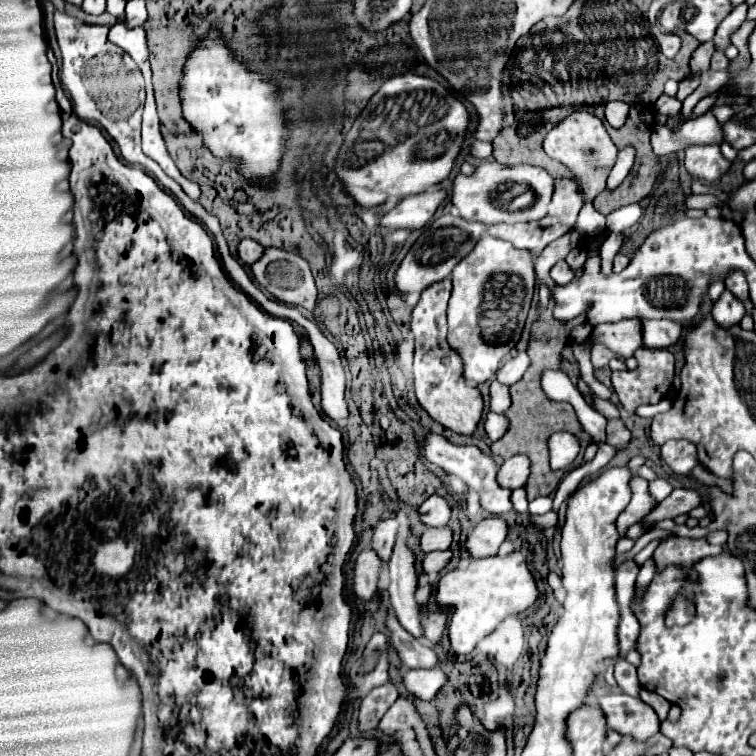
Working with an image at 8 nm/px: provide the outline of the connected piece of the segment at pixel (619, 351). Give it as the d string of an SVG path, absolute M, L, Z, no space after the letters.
M624 319L618 323L600 323L590 333L590 345L606 345L616 355L628 359L642 347L642 331L638 319Z

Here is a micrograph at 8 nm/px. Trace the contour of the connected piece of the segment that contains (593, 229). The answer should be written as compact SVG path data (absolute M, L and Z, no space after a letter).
M586 203L578 215L576 227L586 231L588 235L598 235L606 231L606 217L594 209L592 203Z

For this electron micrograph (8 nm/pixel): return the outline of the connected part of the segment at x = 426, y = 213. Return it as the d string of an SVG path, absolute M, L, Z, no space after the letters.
M426 191L402 199L394 209L380 217L380 227L388 229L422 229L442 205L444 191Z

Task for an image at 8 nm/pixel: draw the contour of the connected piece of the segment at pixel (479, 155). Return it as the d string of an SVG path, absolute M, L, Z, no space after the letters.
M474 141L470 147L470 155L476 159L486 159L492 155L492 145L484 143L484 141Z

